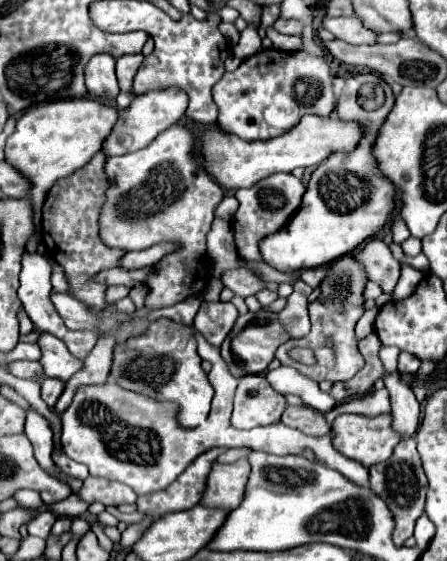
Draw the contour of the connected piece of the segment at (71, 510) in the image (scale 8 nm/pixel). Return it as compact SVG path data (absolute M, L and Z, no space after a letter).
M78 493L68 495L68 499L48 505L49 511L54 511L56 515L64 515L64 517L80 517L84 513L88 513L90 503L86 503Z

